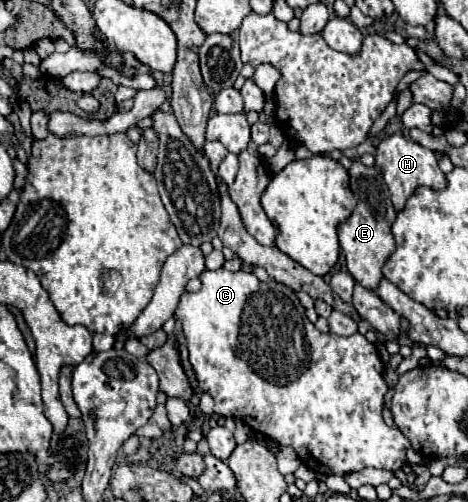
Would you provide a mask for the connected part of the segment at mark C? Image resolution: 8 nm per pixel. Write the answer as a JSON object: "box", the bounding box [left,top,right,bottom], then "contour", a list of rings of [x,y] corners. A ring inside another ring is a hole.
{"box":[175,268,411,476],"contour":[[[225,268],[219,270],[205,270],[201,276],[203,288],[195,294],[183,294],[179,300],[179,306],[175,310],[175,320],[181,322],[183,334],[185,334],[185,342],[187,342],[187,350],[189,350],[189,362],[193,366],[195,378],[199,388],[209,394],[215,400],[215,414],[223,416],[223,418],[237,418],[241,422],[245,422],[247,426],[251,426],[255,432],[261,432],[269,438],[273,438],[279,446],[291,446],[299,460],[309,466],[313,472],[317,474],[337,474],[337,476],[345,476],[363,468],[381,468],[381,470],[399,470],[407,458],[407,448],[411,448],[411,442],[403,436],[403,432],[399,432],[397,428],[389,428],[381,416],[383,412],[383,398],[387,394],[387,384],[383,380],[383,362],[381,356],[375,348],[375,344],[367,342],[365,336],[361,334],[353,334],[353,336],[335,336],[333,332],[323,334],[319,330],[315,330],[307,318],[305,318],[305,308],[299,304],[295,292],[279,282],[261,282],[257,280],[255,274],[237,270],[237,272],[229,272]]]}

